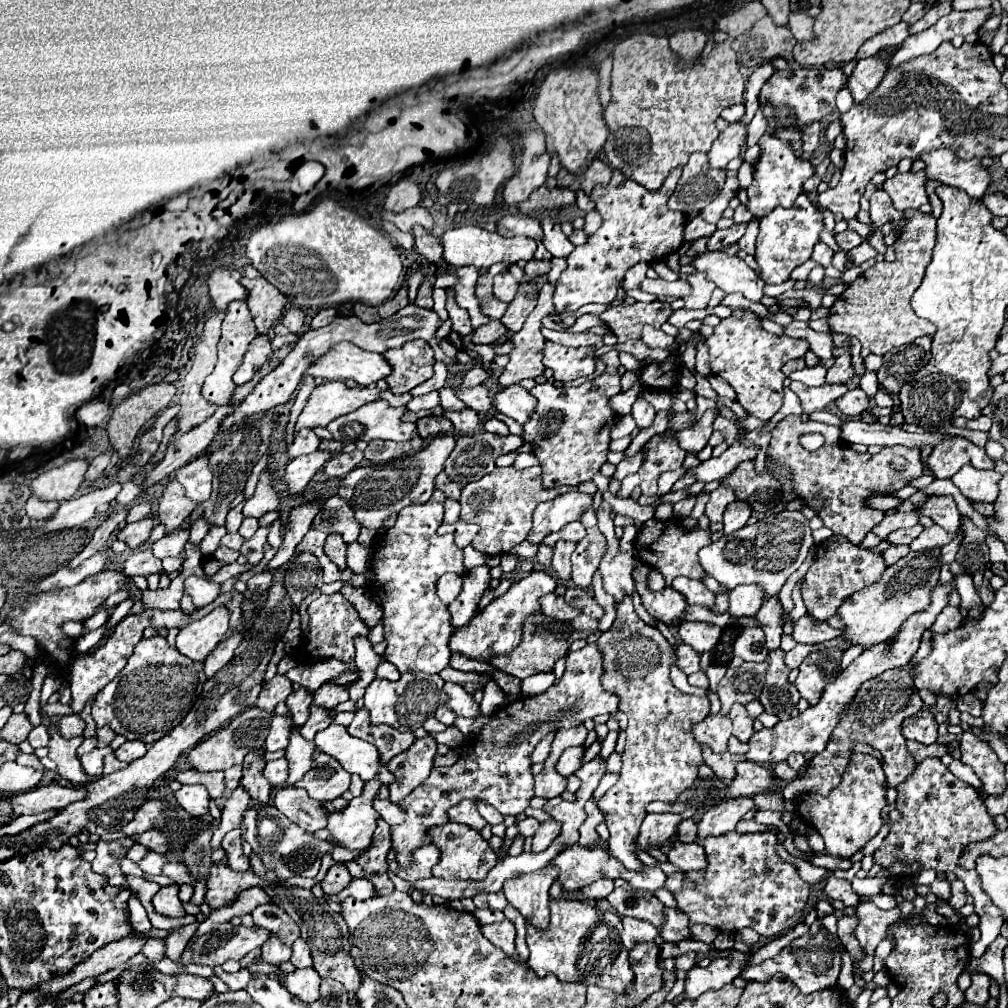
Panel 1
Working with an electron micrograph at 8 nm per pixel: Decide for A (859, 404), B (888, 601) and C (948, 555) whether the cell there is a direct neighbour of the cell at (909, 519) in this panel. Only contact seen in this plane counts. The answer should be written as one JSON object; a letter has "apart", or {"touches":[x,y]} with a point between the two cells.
{"A":"apart","B":"apart","C":"apart"}

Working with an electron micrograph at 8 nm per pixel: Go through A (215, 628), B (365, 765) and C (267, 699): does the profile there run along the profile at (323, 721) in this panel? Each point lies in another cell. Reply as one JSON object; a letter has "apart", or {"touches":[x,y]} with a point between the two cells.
{"A":"apart","B":{"touches":[321,730]},"C":"apart"}

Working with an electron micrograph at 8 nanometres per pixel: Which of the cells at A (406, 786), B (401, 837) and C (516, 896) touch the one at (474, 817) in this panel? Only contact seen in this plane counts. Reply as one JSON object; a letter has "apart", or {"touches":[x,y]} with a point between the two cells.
{"A":"apart","B":{"touches":[457,803]},"C":"apart"}

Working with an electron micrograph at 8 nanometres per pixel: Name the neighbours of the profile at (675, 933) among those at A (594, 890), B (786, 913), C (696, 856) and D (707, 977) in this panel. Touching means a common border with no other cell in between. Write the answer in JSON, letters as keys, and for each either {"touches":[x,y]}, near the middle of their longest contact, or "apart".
{"A":"apart","B":{"touches":[684,913]},"C":"apart","D":"apart"}

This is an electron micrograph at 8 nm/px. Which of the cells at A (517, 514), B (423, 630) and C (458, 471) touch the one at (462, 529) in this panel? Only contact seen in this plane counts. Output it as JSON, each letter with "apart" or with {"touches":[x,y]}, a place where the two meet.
{"A":{"touches":[475,524]},"B":{"touches":[448,534]},"C":"apart"}

